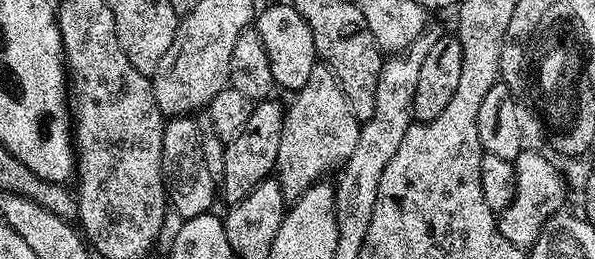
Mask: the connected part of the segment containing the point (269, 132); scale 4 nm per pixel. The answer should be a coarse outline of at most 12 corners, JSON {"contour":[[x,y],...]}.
{"contour":[[253,104],[224,146],[218,193],[237,205],[273,176],[286,109]]}

